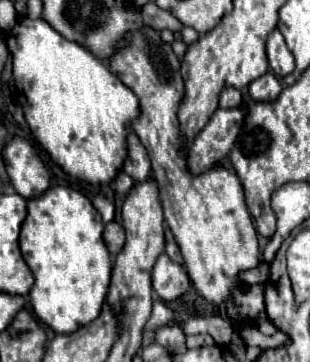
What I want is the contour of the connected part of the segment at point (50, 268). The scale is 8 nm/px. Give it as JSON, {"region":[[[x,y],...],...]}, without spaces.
{"region":[[[56,185],[28,199],[28,215],[20,229],[20,249],[36,279],[30,301],[34,313],[56,333],[72,333],[100,315],[112,275],[102,229],[102,217],[92,201],[72,187]]]}

